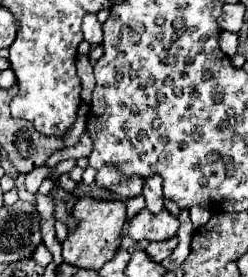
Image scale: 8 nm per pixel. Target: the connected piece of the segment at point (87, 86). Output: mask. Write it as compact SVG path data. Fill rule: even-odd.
M78 55L76 69L78 69L78 77L82 79L82 99L86 103L90 103L90 95L92 95L92 89L94 89L94 73L92 73L90 59L86 55Z

